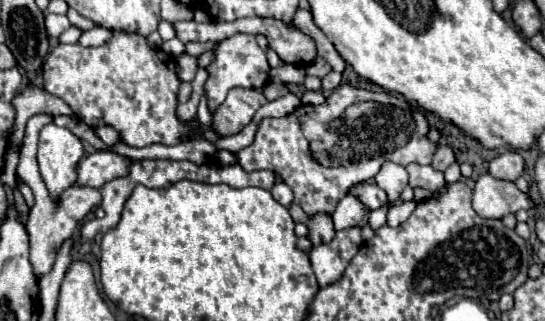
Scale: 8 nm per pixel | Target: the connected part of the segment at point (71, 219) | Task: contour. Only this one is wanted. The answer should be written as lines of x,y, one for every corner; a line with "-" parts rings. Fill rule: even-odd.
36,114
28,120
26,124
26,136
24,136
24,146
20,150
20,162
18,162
18,176
20,180
24,180
32,192
34,192
34,208
30,210
30,216
28,216
28,224
26,224
26,230
28,230
28,236
30,236
30,262
34,266
34,274
36,278
42,278
46,276
52,266
54,266
54,260
56,260
56,248
62,246
62,242
72,236
72,232
78,228
78,224
82,222
82,218
94,208
94,206
100,206
102,202
102,196
96,188
90,188
90,186
70,186
68,190
62,192
60,200
58,202
52,202
44,182
42,182
42,176
38,172
38,162
36,162
36,148
38,148
38,134
40,134
40,128
50,124
54,118
48,116
48,114

